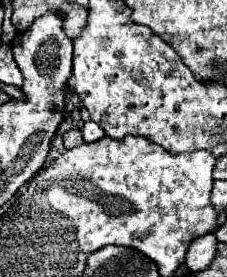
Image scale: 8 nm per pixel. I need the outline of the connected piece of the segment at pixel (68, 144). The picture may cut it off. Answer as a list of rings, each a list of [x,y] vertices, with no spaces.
[[[71,128],[71,130],[67,130],[67,132],[63,134],[63,144],[65,144],[65,148],[67,148],[67,150],[69,150],[69,148],[73,148],[73,146],[83,144],[81,130],[79,130],[79,128]]]

